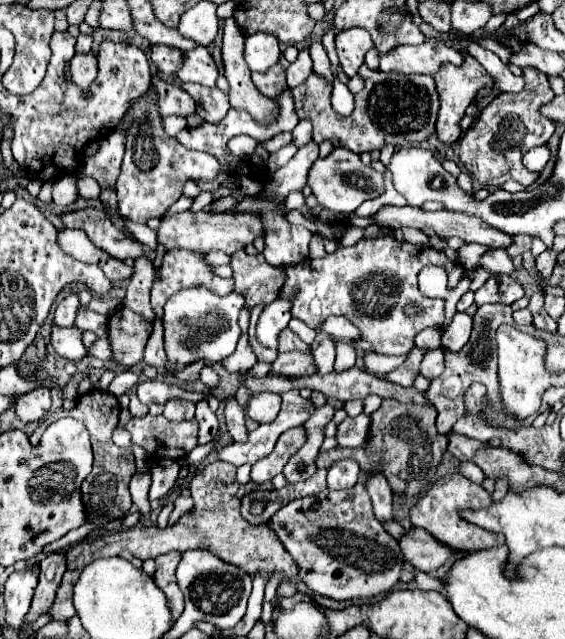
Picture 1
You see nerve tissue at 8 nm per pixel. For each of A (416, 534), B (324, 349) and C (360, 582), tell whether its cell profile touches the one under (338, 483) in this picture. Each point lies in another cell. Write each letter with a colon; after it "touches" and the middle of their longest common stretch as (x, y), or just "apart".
A: apart
B: apart
C: touches (344, 488)

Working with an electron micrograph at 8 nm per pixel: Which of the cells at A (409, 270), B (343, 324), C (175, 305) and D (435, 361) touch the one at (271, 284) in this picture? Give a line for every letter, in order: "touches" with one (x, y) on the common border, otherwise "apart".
A: touches (285, 279)
B: apart
C: touches (242, 295)
D: apart

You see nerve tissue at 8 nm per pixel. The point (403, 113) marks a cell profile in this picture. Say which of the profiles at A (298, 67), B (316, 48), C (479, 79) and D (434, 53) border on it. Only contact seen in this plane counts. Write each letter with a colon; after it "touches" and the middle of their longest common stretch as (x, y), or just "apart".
A: touches (302, 82)
B: touches (323, 76)
C: touches (435, 84)
D: touches (405, 73)

